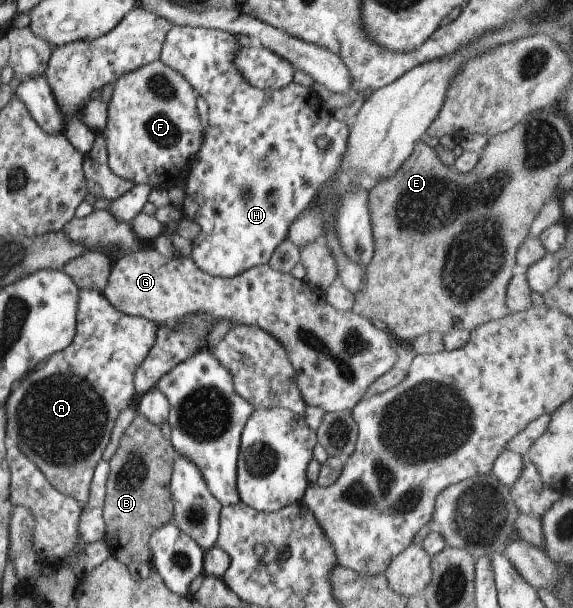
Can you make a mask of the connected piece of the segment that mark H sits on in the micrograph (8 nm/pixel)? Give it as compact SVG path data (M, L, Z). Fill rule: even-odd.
M172 25L167 32L163 46L160 50L159 60L178 72L194 90L197 96L203 98L208 108L207 128L203 134L202 143L197 151L195 159L190 165L188 177L184 181L184 199L182 200L181 214L187 219L196 222L200 226L200 232L191 241L190 259L203 272L209 273L209 276L227 277L241 274L248 268L255 265L264 265L269 260L271 252L275 250L275 246L281 244L286 238L287 227L292 220L295 220L308 205L312 202L314 195L320 190L321 186L332 176L338 169L340 156L344 151L344 144L348 135L348 124L343 121L336 120L331 111L325 108L325 105L319 100L315 91L310 88L293 83L291 81L286 87L276 91L269 89L258 89L251 86L241 73L238 72L234 63L234 54L239 48L239 43L232 34L219 29L206 29L201 27L190 27L189 25ZM319 137L326 137L327 146L319 148L315 141Z

